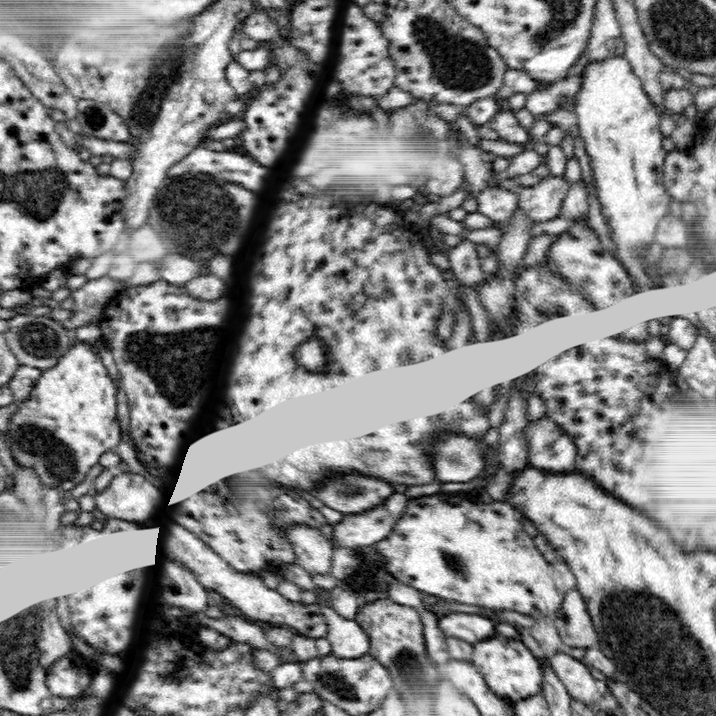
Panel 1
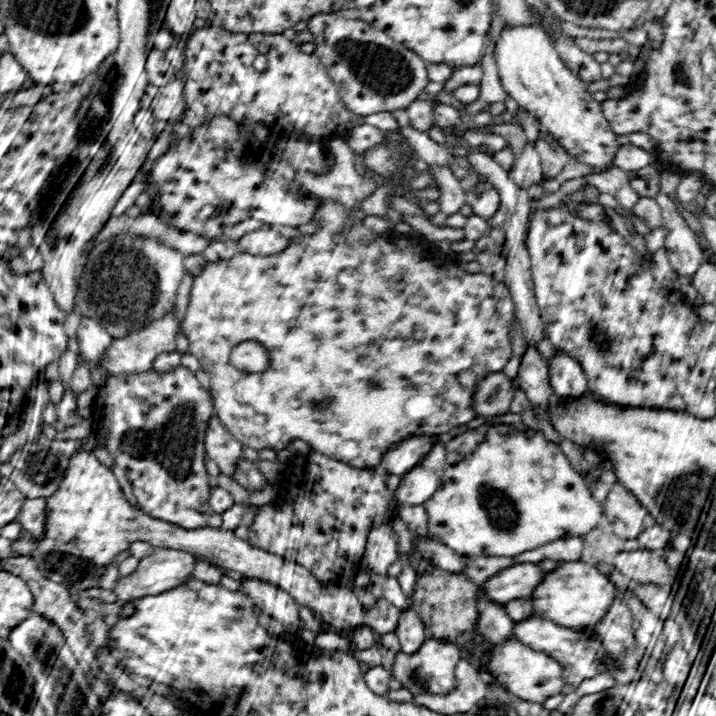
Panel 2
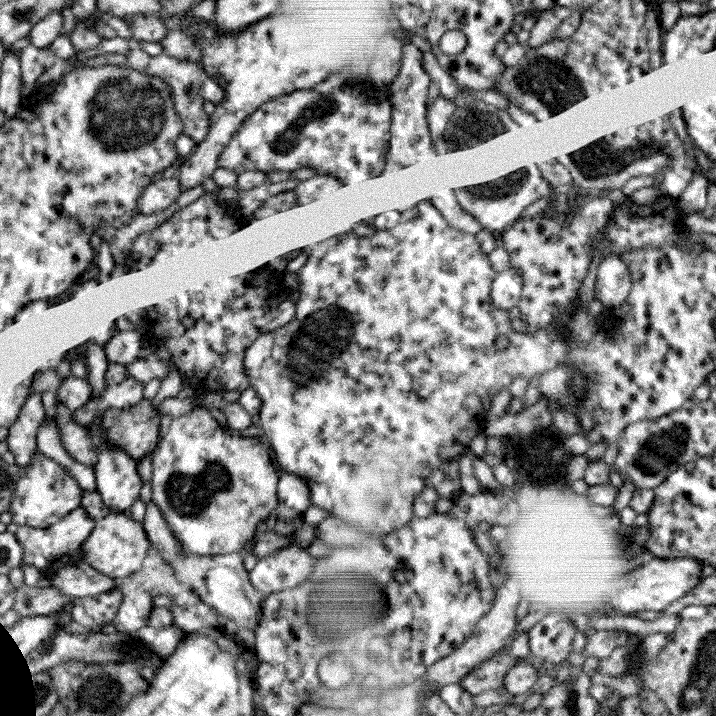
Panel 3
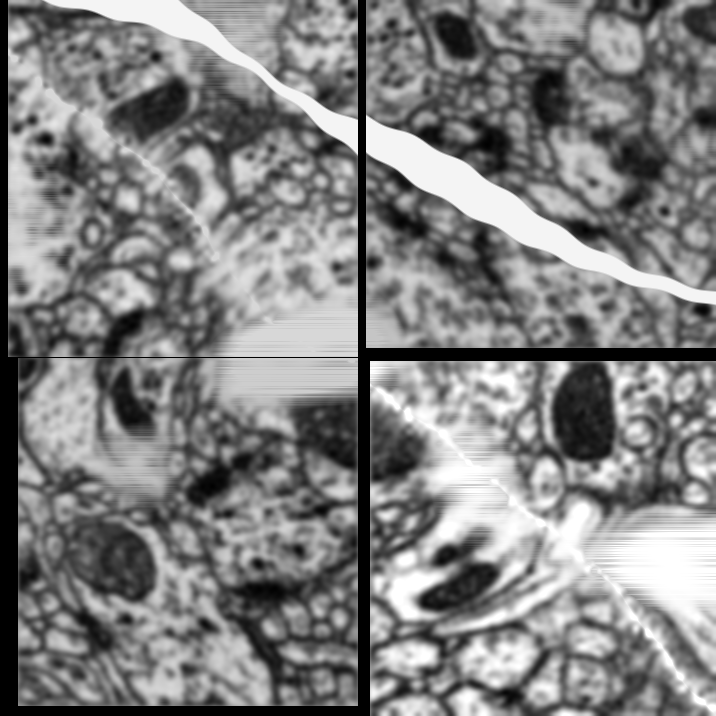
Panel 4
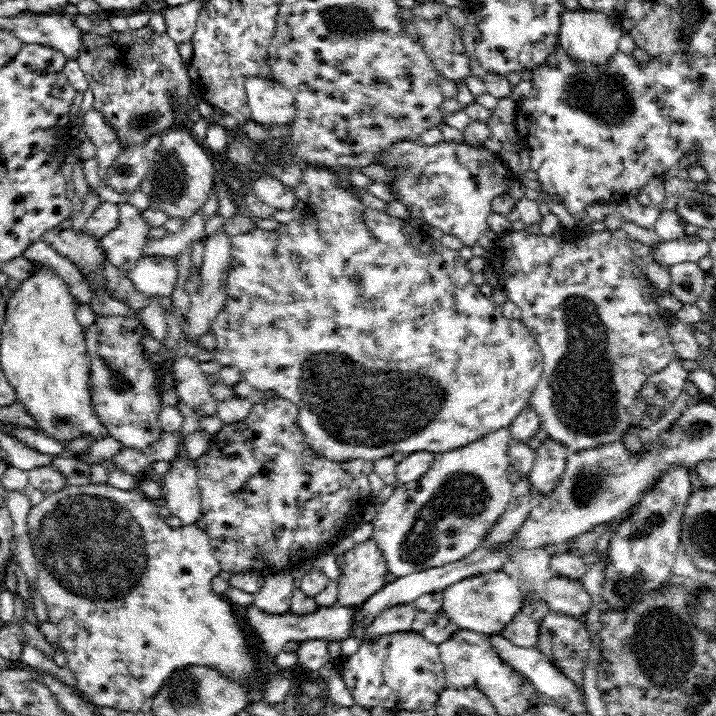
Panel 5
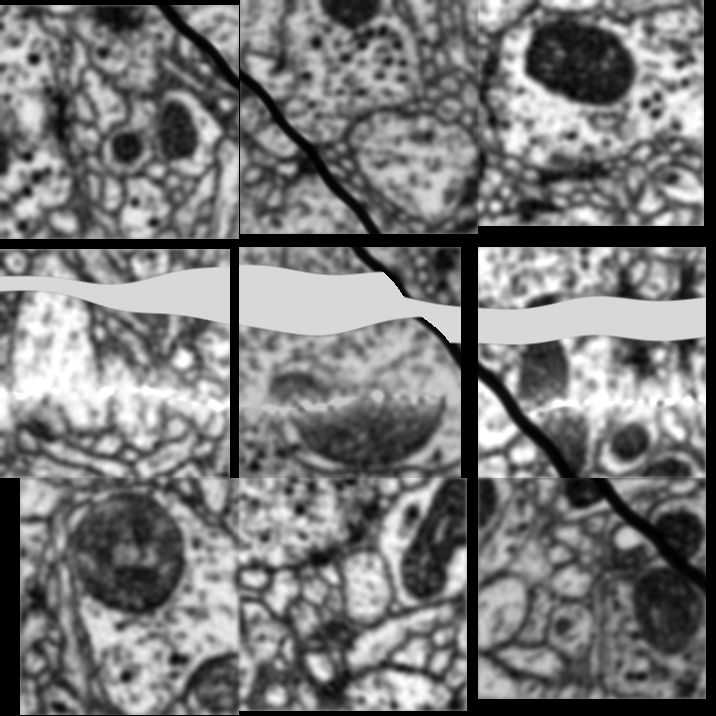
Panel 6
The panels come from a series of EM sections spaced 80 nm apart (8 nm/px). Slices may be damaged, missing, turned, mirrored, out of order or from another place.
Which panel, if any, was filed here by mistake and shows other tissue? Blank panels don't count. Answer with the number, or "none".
none

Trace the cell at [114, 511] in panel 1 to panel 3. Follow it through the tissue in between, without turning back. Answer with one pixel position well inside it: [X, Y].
[183, 79]

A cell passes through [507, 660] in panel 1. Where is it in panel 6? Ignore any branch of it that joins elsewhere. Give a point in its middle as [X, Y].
[494, 615]

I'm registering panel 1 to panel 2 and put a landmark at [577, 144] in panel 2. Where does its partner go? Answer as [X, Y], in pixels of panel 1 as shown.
[620, 188]

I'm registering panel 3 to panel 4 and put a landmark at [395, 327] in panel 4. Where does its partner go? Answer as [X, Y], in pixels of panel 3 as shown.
[386, 400]

